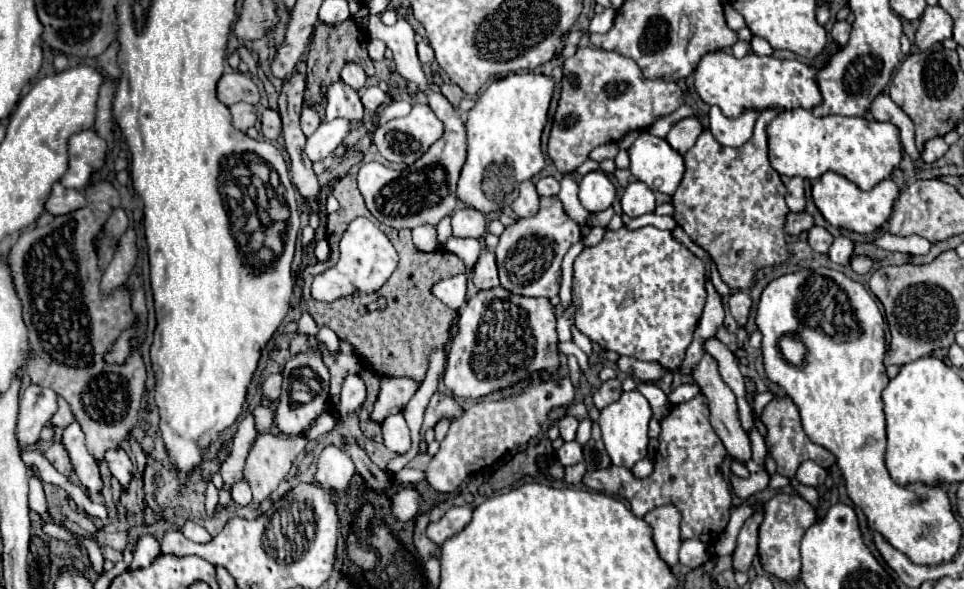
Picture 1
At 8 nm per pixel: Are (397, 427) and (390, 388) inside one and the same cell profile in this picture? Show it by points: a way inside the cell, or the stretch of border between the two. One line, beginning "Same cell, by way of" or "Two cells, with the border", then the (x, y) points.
Two cells, with the border (382, 423), (383, 420), (385, 420), (385, 418), (388, 418), (393, 414), (402, 413)

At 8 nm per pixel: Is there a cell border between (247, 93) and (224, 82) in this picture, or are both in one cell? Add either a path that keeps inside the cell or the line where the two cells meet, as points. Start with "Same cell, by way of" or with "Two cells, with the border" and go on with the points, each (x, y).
Same cell, by way of (237, 88)

